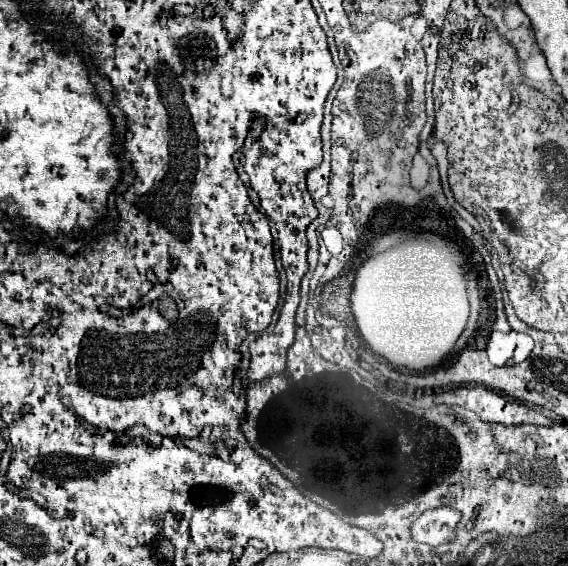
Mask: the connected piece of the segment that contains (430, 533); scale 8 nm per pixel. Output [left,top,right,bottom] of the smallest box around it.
[410,507,462,547]

